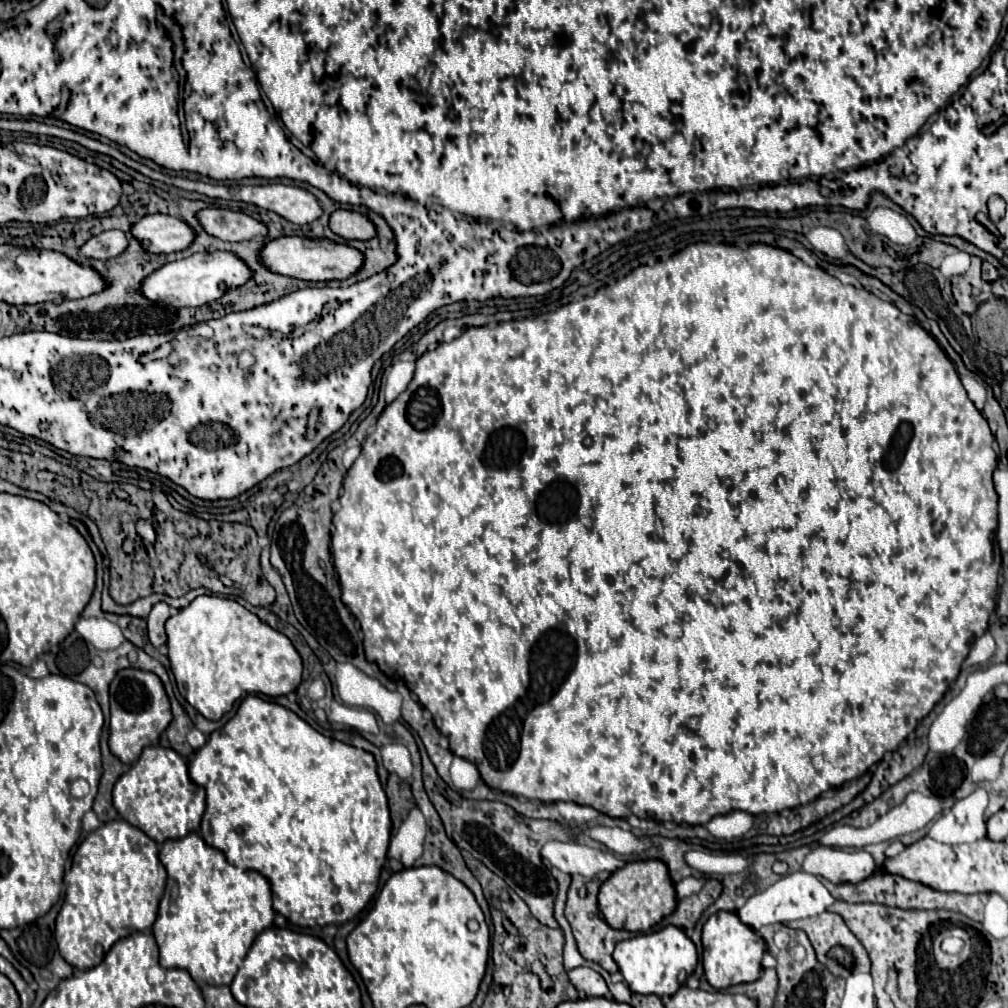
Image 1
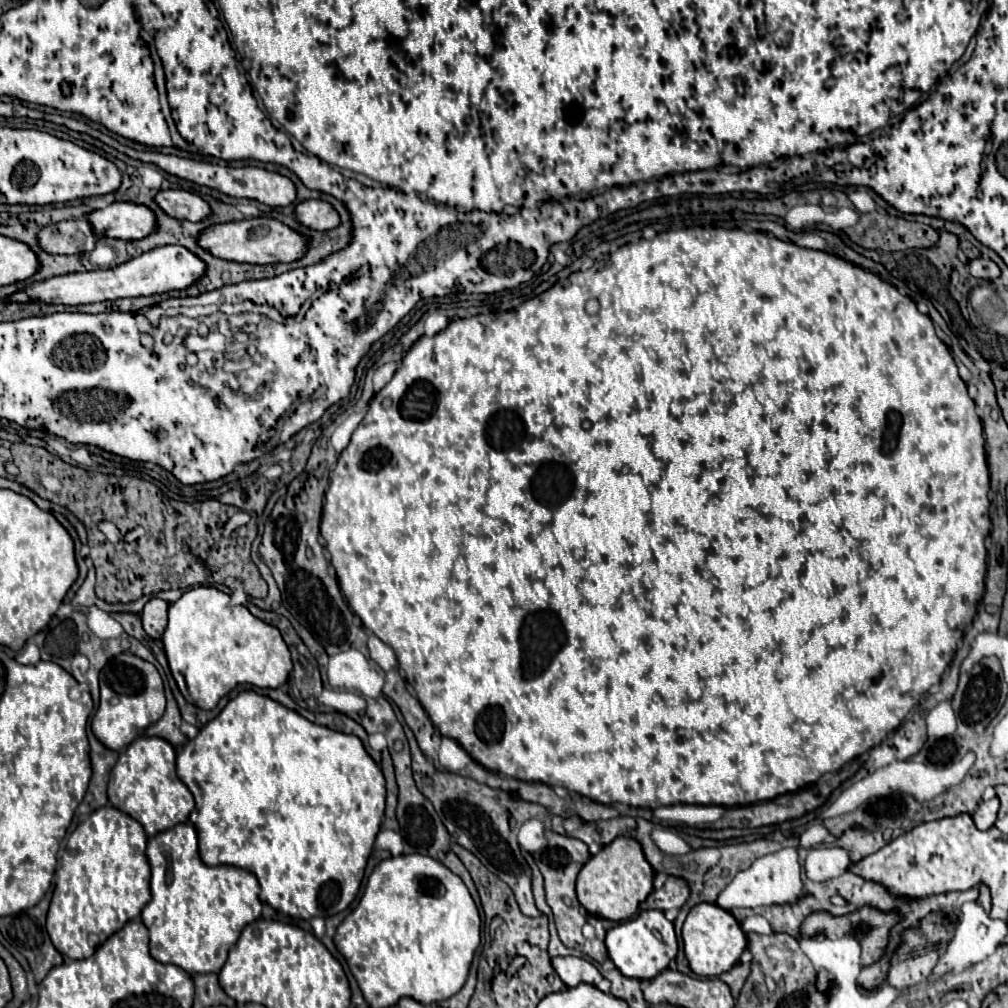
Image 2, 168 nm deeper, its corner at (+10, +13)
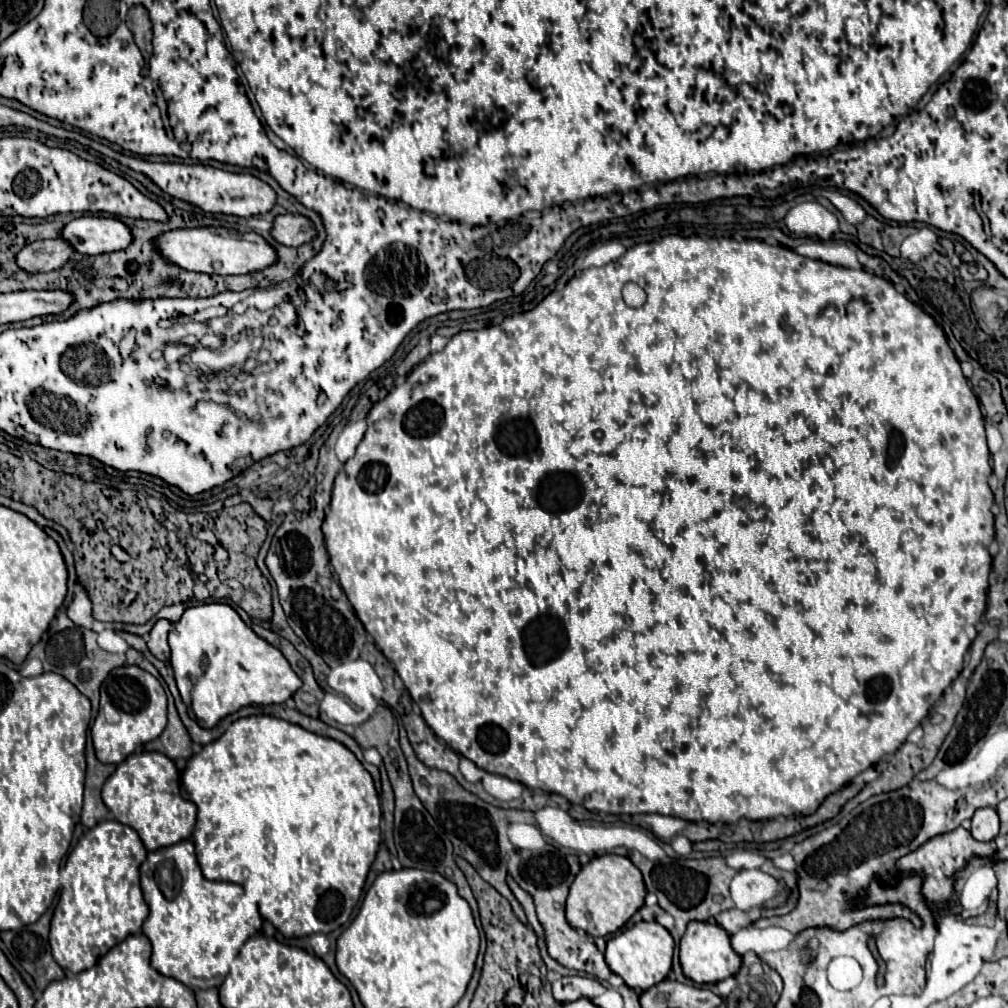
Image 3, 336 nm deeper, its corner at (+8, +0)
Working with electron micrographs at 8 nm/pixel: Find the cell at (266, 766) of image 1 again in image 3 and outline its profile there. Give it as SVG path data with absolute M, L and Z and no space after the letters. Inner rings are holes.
M247 716L247 718L235 720L219 740L203 746L199 754L191 756L181 782L183 782L185 798L197 806L197 824L195 824L195 832L193 832L193 844L195 844L199 866L203 870L203 876L207 876L207 880L235 882L235 884L241 884L247 894L255 894L261 916L265 920L269 920L287 938L307 936L307 934L315 934L315 932L329 934L329 932L337 930L339 926L343 926L351 918L353 908L357 906L357 902L361 898L369 866L375 860L379 840L381 840L379 796L373 786L371 774L361 766L361 762L355 758L355 754L351 750L347 750L337 740L323 738L319 734L313 734L313 732L309 732L297 724L285 722L281 718Z

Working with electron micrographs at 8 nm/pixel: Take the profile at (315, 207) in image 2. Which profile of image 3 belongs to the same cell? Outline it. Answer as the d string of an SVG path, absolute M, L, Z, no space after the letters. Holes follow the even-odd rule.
M281 214L273 220L271 236L285 246L299 246L315 238L315 228L309 218L297 214Z

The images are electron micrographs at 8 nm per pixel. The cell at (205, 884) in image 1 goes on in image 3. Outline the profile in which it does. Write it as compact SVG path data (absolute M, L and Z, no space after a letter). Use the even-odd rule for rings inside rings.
M191 840L169 846L163 852L165 856L173 858L175 868L181 872L183 888L171 902L165 902L165 896L161 894L153 876L153 862L143 862L141 890L149 906L143 932L153 946L151 966L163 976L175 978L189 988L217 988L225 980L231 962L239 954L245 940L259 932L263 918L257 910L257 904L245 898L245 892L239 884L211 882L201 874Z

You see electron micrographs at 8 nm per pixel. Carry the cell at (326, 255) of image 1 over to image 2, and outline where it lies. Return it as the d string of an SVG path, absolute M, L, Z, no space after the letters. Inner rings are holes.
M257 217L257 219L235 221L235 223L213 225L201 233L199 245L221 259L231 259L239 263L255 263L255 265L291 263L305 257L309 249L309 243L305 243L305 235L301 235L299 231L271 217Z

